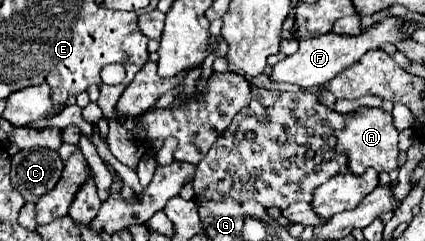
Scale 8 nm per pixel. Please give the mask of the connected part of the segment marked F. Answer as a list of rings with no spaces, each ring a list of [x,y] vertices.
[[[386,18],[384,22],[378,22],[374,28],[370,28],[370,32],[362,32],[362,34],[352,36],[352,38],[338,36],[334,32],[322,34],[316,38],[302,38],[298,52],[290,54],[282,62],[278,62],[272,68],[272,72],[268,74],[268,78],[270,78],[270,82],[290,82],[290,84],[298,84],[300,88],[312,88],[318,84],[326,84],[340,70],[348,68],[360,56],[364,56],[364,52],[380,48],[382,42],[392,44],[394,40],[404,40],[404,32],[400,30],[404,24],[408,24],[408,22],[402,18]]]

